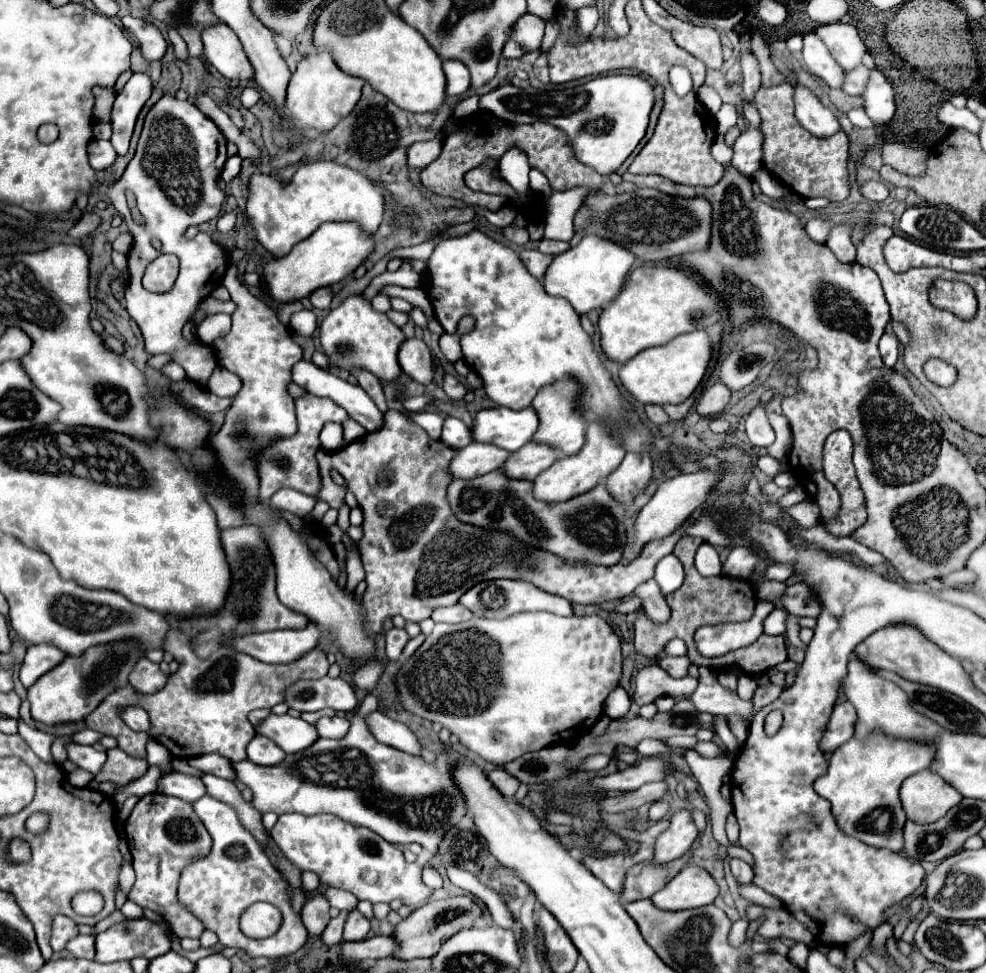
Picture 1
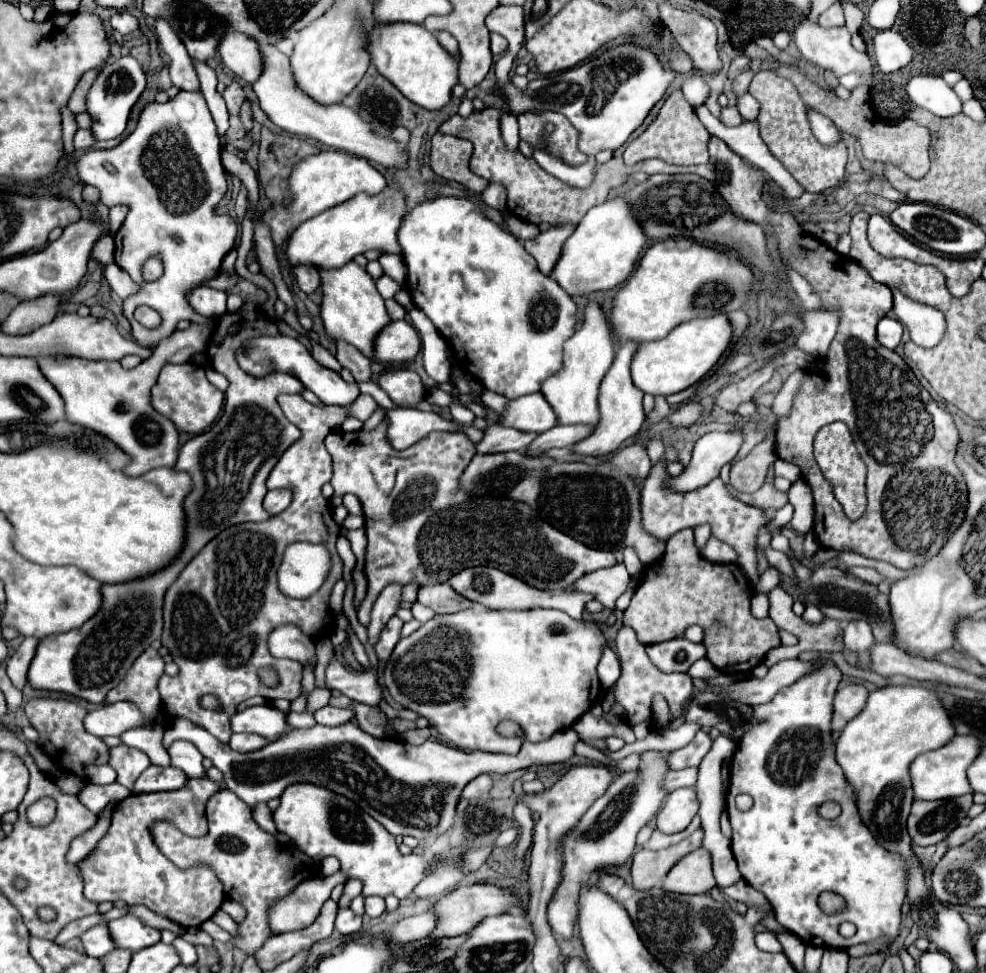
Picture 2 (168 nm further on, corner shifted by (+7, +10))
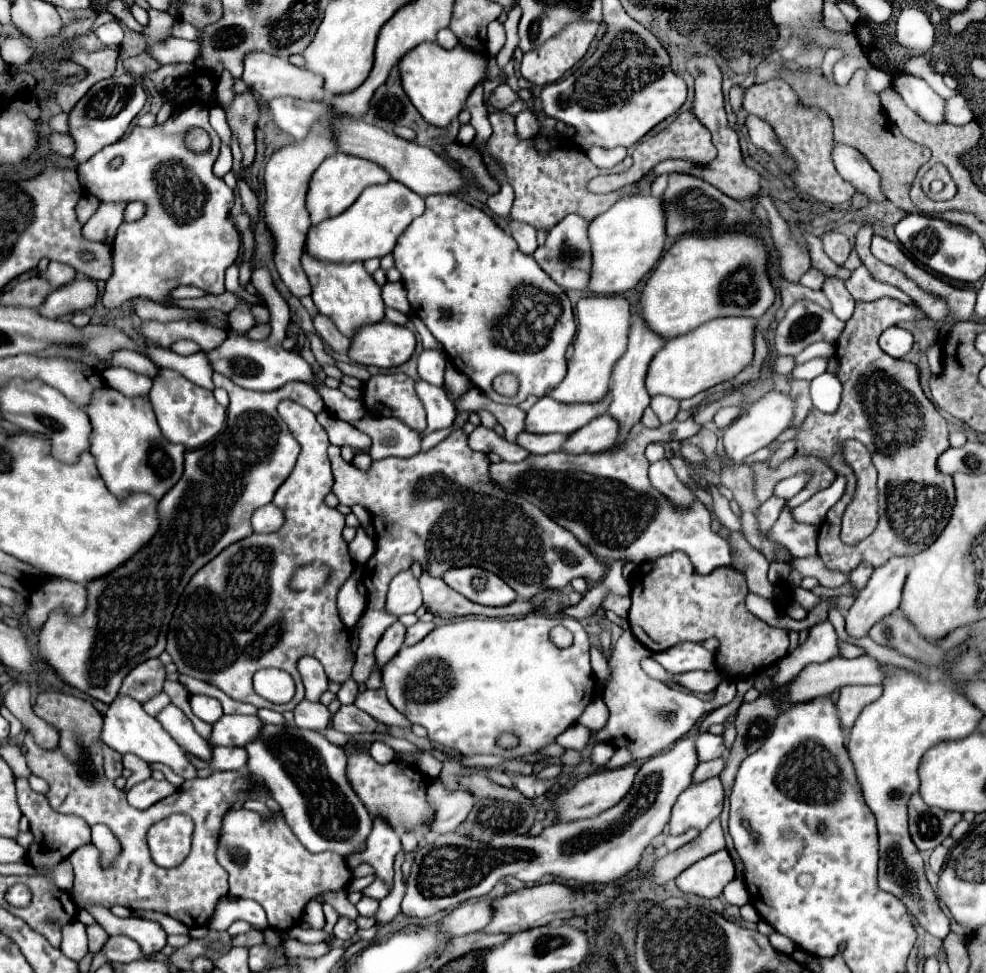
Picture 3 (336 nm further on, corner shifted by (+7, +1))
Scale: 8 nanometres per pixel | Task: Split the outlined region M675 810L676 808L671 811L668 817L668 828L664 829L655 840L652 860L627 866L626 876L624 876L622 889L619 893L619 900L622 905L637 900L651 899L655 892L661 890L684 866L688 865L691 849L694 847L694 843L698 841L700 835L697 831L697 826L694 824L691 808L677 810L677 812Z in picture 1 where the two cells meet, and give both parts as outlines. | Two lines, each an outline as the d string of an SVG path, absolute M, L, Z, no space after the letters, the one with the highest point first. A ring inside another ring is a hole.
M676 808L668 817L668 828L655 840L652 861L657 864L668 864L683 857L685 853L691 854L694 843L700 837L691 815L691 808L677 812L675 810Z
M685 853L683 857L668 864L657 864L647 860L627 866L619 893L621 904L651 899L651 896L667 885L684 866L688 865L689 861L690 854Z

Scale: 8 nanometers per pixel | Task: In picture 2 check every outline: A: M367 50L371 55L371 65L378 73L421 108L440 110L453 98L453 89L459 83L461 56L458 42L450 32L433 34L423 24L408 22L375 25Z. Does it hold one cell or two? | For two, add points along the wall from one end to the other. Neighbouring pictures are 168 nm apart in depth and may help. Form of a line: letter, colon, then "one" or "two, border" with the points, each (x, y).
A: two, border (435, 34), (436, 40), (447, 51), (457, 54)

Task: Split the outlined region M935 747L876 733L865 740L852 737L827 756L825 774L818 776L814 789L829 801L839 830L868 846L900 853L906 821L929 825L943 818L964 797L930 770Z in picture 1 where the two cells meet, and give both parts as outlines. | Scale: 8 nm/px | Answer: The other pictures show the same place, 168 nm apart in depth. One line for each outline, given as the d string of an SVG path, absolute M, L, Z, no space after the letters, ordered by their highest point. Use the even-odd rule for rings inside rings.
M876 733L865 740L852 737L827 756L825 774L818 776L814 789L829 801L831 813L839 830L868 846L900 853L903 849L903 811L899 791L903 780L930 769L935 747L909 740L890 738Z
M927 769L903 780L899 797L906 821L929 825L943 818L964 796Z

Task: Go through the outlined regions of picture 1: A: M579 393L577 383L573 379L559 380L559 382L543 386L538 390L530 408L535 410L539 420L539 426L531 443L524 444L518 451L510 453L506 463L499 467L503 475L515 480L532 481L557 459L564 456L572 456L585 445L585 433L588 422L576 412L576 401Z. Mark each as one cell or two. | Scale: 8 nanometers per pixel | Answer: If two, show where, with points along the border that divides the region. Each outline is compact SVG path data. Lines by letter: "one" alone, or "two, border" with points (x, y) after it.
A: two, border (531, 441), (550, 445), (560, 456)

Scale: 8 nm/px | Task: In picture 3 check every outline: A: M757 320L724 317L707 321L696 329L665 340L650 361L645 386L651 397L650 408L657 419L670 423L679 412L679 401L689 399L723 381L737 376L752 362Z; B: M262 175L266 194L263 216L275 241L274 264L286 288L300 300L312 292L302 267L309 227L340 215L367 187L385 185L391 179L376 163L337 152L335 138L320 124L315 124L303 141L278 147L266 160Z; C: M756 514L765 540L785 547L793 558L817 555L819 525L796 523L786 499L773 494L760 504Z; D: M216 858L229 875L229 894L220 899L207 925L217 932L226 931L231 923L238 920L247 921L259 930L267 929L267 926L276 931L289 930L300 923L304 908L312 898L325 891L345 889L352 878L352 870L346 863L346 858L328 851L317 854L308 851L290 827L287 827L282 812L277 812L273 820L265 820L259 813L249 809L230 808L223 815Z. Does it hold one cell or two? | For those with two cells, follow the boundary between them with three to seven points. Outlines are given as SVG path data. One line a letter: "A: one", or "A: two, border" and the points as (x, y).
A: two, border (651, 397), (658, 394), (671, 396), (678, 402)
B: two, border (336, 152), (329, 154), (319, 163), (308, 181), (304, 206), (311, 225)
C: two, border (786, 506), (779, 512), (776, 520), (765, 533), (765, 536)
D: two, border (229, 893), (232, 897), (255, 900), (264, 910), (268, 925)

